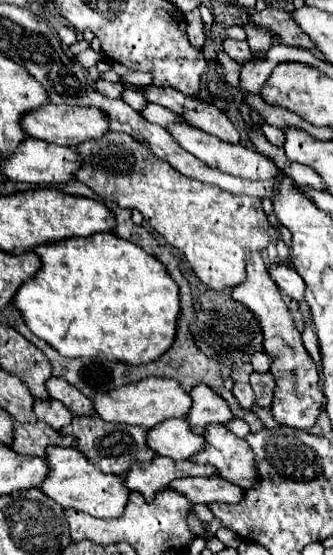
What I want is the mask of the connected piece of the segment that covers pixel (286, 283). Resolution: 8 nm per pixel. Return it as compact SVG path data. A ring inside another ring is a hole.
M276 263L276 265L270 265L268 271L270 271L270 277L276 281L276 285L278 285L278 289L282 293L286 293L290 299L294 299L298 303L304 301L306 285L304 285L304 281L298 277L298 273L292 267Z

